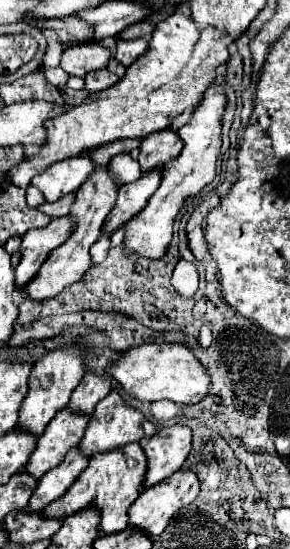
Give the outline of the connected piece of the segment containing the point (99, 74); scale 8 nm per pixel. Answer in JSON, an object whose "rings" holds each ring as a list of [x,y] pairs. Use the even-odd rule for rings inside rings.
{"rings":[[[99,69],[99,71],[91,71],[85,75],[83,89],[87,93],[99,93],[99,91],[115,85],[117,81],[119,81],[119,77],[115,77],[109,69]]]}

